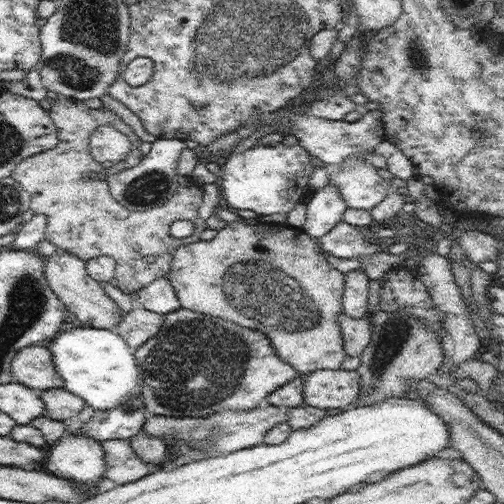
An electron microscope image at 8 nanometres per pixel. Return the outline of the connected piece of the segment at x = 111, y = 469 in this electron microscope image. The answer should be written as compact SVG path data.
M128 439L103 440L101 445L106 463L105 477L118 485L134 482L159 469L157 464L140 460Z

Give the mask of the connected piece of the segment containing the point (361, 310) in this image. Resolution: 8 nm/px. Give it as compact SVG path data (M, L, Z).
M363 268L353 271L345 274L343 312L352 318L362 318L372 311L368 304L368 288L371 280Z

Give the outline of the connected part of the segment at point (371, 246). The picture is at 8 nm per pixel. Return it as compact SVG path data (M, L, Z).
M344 220L317 240L325 254L338 258L357 258L380 252L376 240L363 228L352 226Z

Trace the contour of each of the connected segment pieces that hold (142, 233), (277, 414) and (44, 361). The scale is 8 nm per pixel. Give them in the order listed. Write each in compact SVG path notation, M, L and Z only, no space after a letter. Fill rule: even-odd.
M64 97L51 102L52 109L48 112L58 131L58 145L22 160L11 178L30 193L30 210L34 215L44 214L47 217L46 239L60 250L85 261L102 255L112 257L116 261L114 278L119 282L119 289L134 295L154 280L170 273L171 262L179 246L201 240L200 234L207 228L206 221L198 216L198 209L203 203L203 186L196 185L191 178L184 179L178 175L178 188L169 202L145 211L126 210L112 198L105 180L104 166L92 158L88 144L92 133L99 128L124 133L131 142L131 150L124 162L120 162L124 166L112 168L116 174L122 168L138 166L142 160L140 138L129 124L109 108L92 109ZM177 220L190 221L196 230L189 237L172 237L170 225Z
M267 402L252 410L220 411L208 417L198 418L173 418L154 414L146 420L143 431L148 436L171 440L180 440L184 444L191 444L193 448L198 448L208 452L211 456L227 455L248 447L261 445L264 435L276 428L278 424L288 422L289 409L270 405Z
M28 345L19 350L12 359L11 371L16 382L25 384L35 392L65 386L48 345Z

